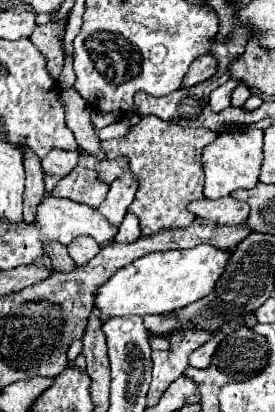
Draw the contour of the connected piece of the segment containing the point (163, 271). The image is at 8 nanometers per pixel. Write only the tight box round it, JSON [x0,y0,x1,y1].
[95,244,231,316]

